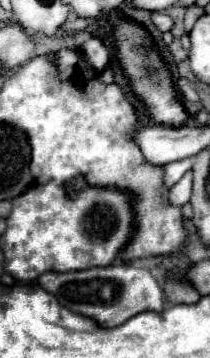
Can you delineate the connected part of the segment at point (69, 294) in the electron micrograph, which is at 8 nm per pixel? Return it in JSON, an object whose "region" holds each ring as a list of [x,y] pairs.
{"region":[[[115,263],[109,267],[67,273],[49,271],[43,273],[37,281],[45,291],[53,293],[63,307],[95,319],[103,327],[117,327],[143,311],[161,313],[165,307],[165,293],[157,279],[151,275],[149,269],[135,267],[133,263]]]}

